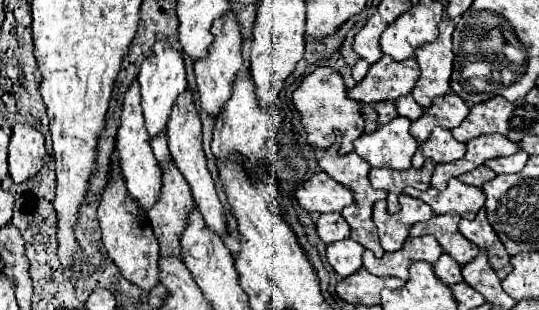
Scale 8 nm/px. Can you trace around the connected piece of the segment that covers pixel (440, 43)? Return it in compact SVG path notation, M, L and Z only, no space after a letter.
M443 20L439 24L437 40L425 46L419 46L419 50L415 52L417 62L421 66L421 78L417 80L411 96L425 110L433 104L437 96L443 96L451 90L449 78L451 78L453 60L455 60L453 46L451 46L453 30L455 30L455 22Z

